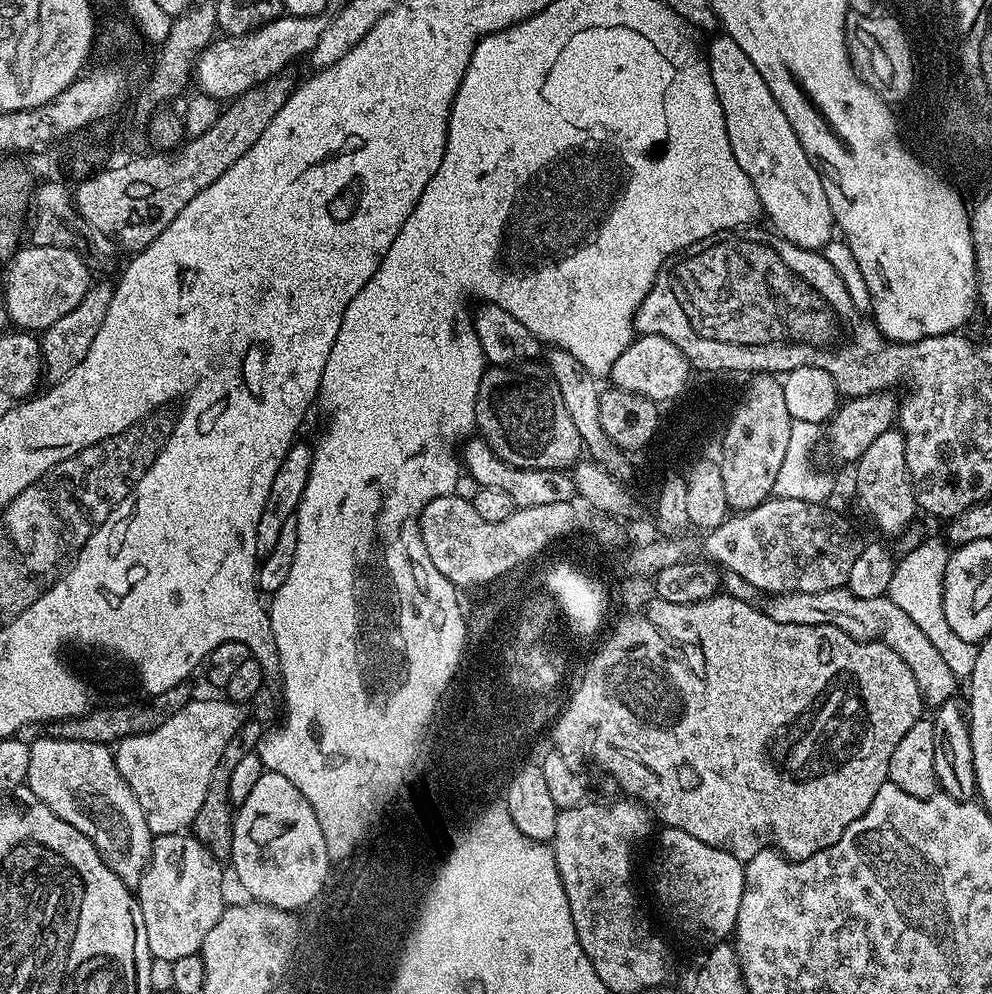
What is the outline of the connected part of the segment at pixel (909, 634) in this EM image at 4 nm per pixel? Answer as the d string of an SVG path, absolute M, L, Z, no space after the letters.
M843 586L822 590L821 593L780 592L776 595L769 595L767 600L766 611L770 618L774 618L774 622L801 624L802 626L826 626L827 624L833 624L835 628L850 634L850 638L855 640L880 640L886 646L890 646L890 650L894 650L898 654L898 658L902 658L902 662L906 662L906 666L910 666L910 670L914 674L914 680L918 682L918 690L924 695L924 703L929 709L935 710L941 704L953 699L957 695L955 692L958 677L951 672L945 659L938 654L938 650L926 638L926 635L922 634L922 629L914 623L909 615L900 610L888 595L860 598Z

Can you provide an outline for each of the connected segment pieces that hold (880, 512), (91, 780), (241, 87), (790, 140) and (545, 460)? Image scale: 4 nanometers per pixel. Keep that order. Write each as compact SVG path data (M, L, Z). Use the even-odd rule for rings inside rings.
M889 430L878 434L870 446L861 454L859 460L855 461L856 468L856 492L868 504L873 504L876 509L872 512L872 520L880 532L888 536L896 536L912 519L915 518L917 509L892 508L900 504L910 496L910 481L908 478L908 467L906 466L906 446L904 435L899 430Z
M41 736L41 740L28 744L27 788L43 804L50 806L62 822L70 822L74 830L86 834L106 866L110 866L124 884L139 884L152 853L154 837L146 822L146 814L142 814L142 806L138 806L138 798L134 798L134 790L130 790L122 774L118 774L113 749L98 742Z
M282 14L277 20L271 20L263 24L254 32L245 33L242 36L225 35L223 38L213 39L200 51L200 55L194 61L194 84L205 96L212 97L217 102L227 102L237 96L241 96L246 90L265 85L270 76L276 75L286 64L298 56L311 53L312 47L318 42L322 34L325 21L320 16L289 16Z
M726 34L712 39L708 52L706 48L708 72L726 118L730 150L740 169L750 178L763 215L772 219L771 227L791 244L800 248L823 249L833 239L834 221L820 169L798 142L798 134L794 134L765 79L742 48Z
M532 366L489 367L482 378L476 399L476 428L483 440L510 466L566 470L581 459L580 435L570 419L570 410L566 410L566 402L562 402L562 390L558 390L551 375L541 372L535 372Z

